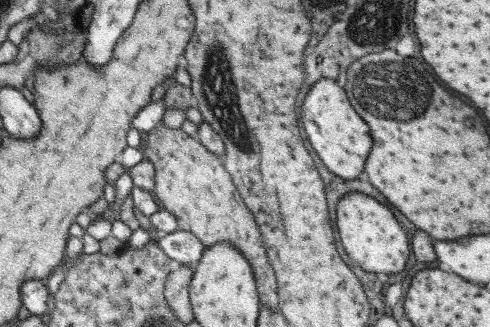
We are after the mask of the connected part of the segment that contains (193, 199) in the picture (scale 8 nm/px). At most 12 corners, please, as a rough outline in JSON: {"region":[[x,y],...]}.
{"region":[[161,123],[143,157],[154,194],[206,248],[228,241],[255,269],[279,282],[224,158]]}

